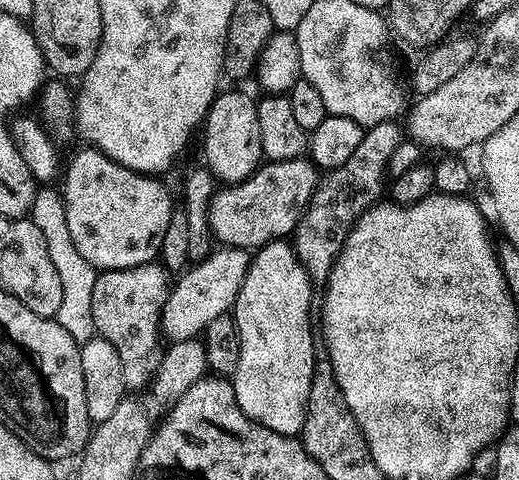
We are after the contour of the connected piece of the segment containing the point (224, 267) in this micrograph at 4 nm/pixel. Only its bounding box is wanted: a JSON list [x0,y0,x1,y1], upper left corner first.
[161,246,251,341]

